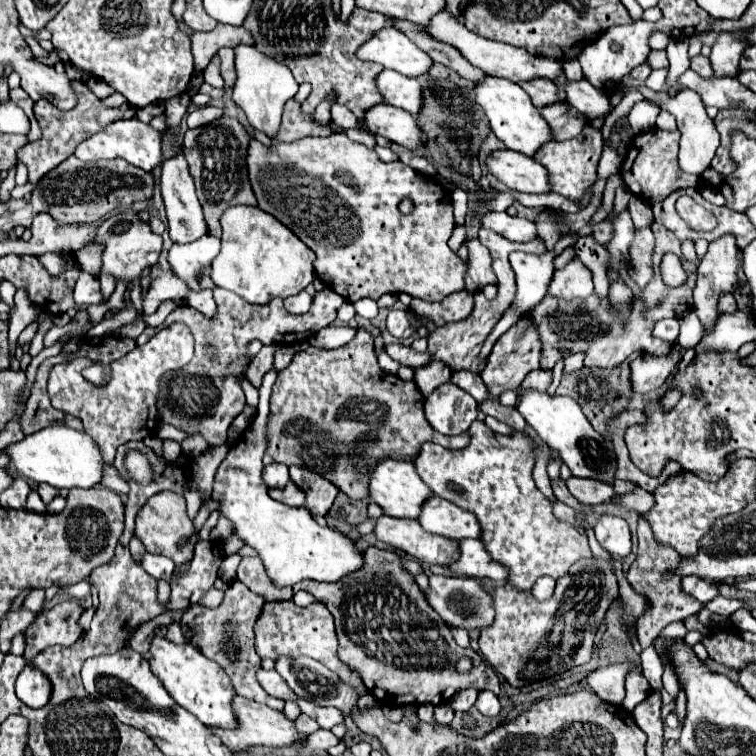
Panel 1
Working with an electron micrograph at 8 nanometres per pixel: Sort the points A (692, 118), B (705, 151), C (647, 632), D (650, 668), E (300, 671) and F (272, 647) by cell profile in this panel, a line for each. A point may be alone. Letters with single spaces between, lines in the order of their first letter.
A B
C
D
E
F

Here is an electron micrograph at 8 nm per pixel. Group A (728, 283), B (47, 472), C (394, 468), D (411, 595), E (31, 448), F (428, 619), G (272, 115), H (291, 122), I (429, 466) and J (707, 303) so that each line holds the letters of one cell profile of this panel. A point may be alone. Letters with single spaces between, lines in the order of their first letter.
A J
B E
C
D F
G
H
I

